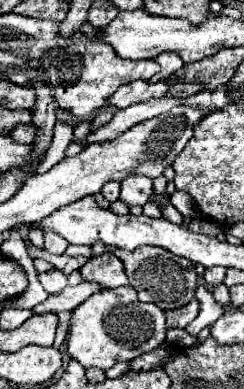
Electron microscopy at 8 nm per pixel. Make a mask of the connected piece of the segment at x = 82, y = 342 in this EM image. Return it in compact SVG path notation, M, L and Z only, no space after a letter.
M128 285L102 289L96 295L88 297L80 307L76 307L76 311L70 313L66 347L68 353L78 363L82 363L84 369L98 367L106 371L120 361L130 361L142 353L156 349L164 343L164 335L164 311L158 309L154 303L138 301L134 287Z

